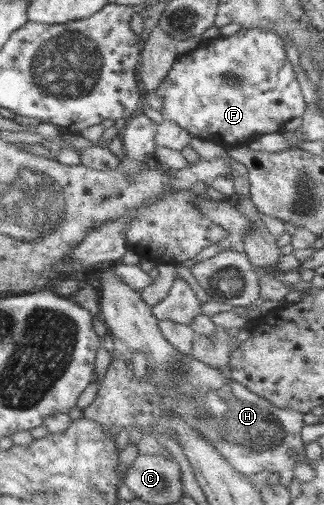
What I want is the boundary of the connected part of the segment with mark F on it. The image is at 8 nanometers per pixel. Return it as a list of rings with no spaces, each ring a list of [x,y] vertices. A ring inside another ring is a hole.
[[[240,28],[230,37],[202,40],[187,52],[176,54],[167,76],[155,94],[162,102],[159,115],[172,121],[191,136],[224,147],[248,144],[257,136],[281,131],[282,125],[306,110],[302,93],[290,61],[284,53],[282,40],[272,31]]]

